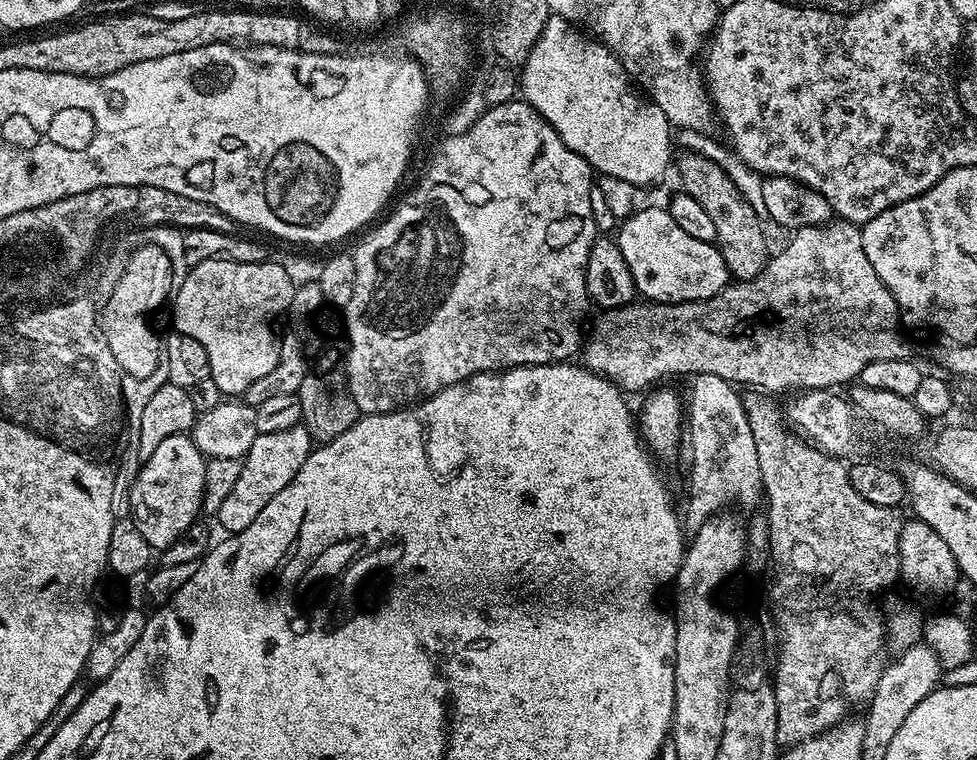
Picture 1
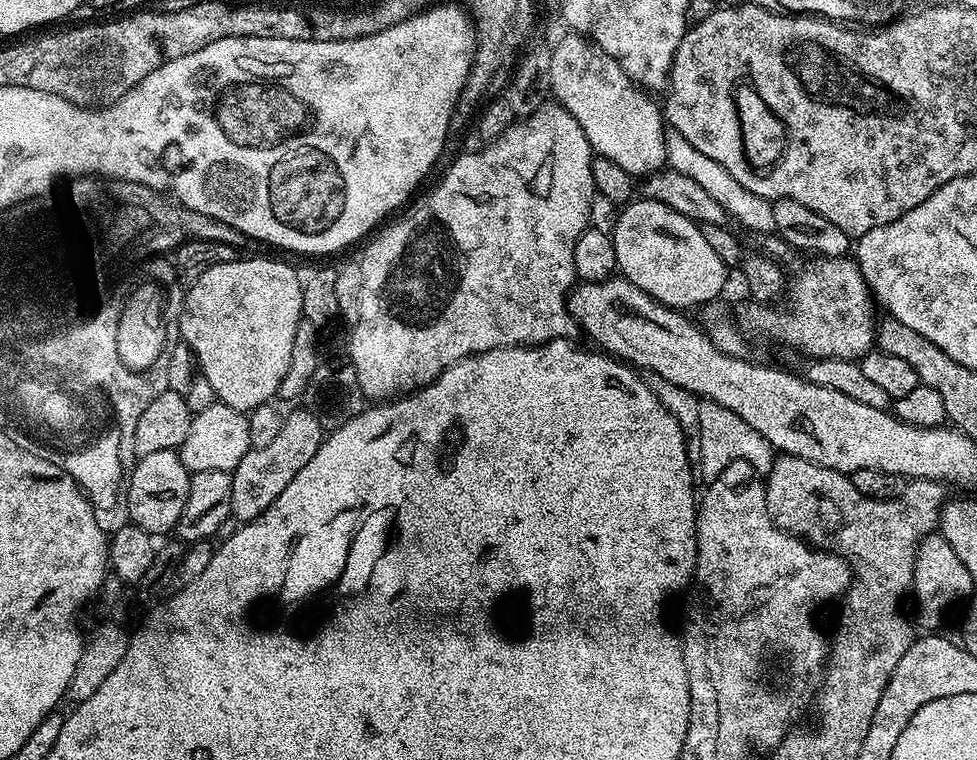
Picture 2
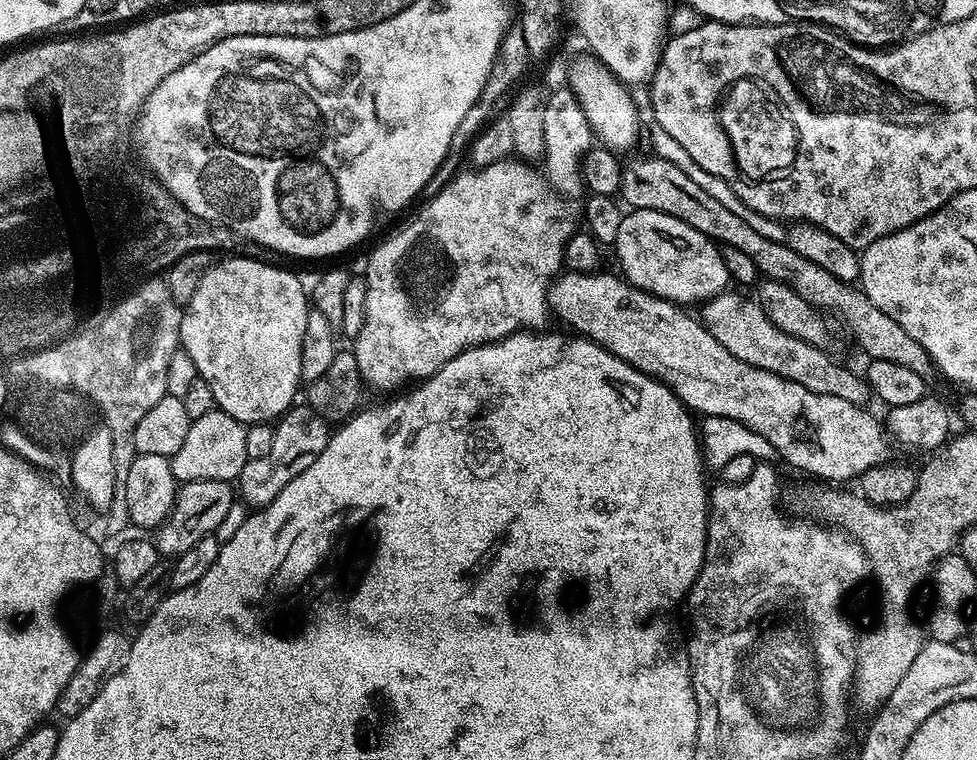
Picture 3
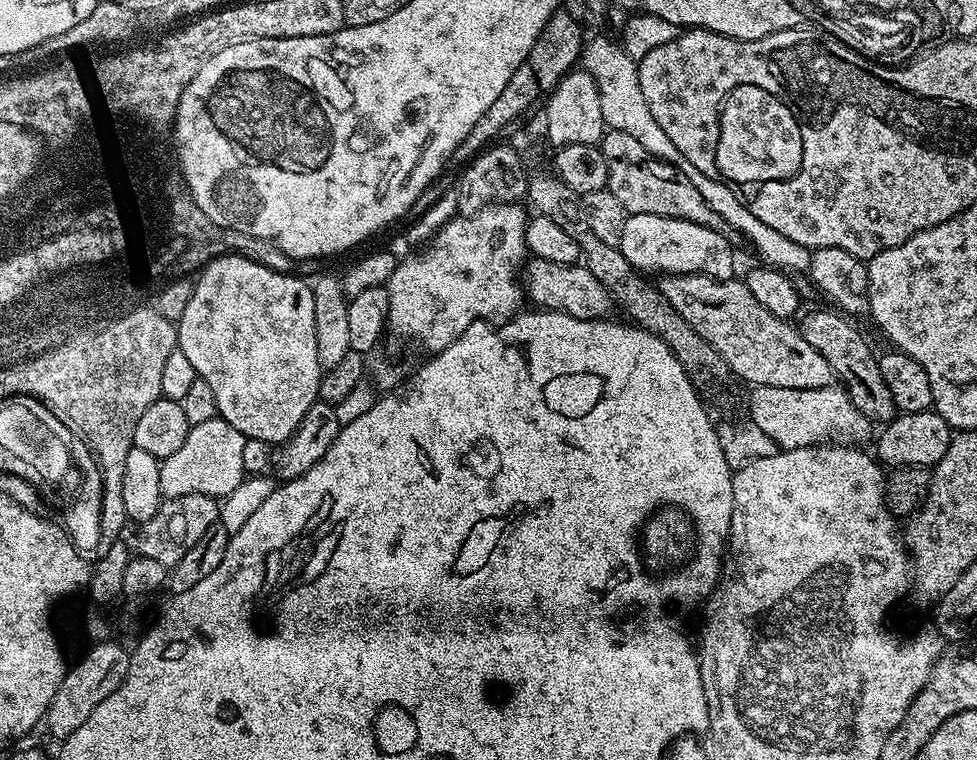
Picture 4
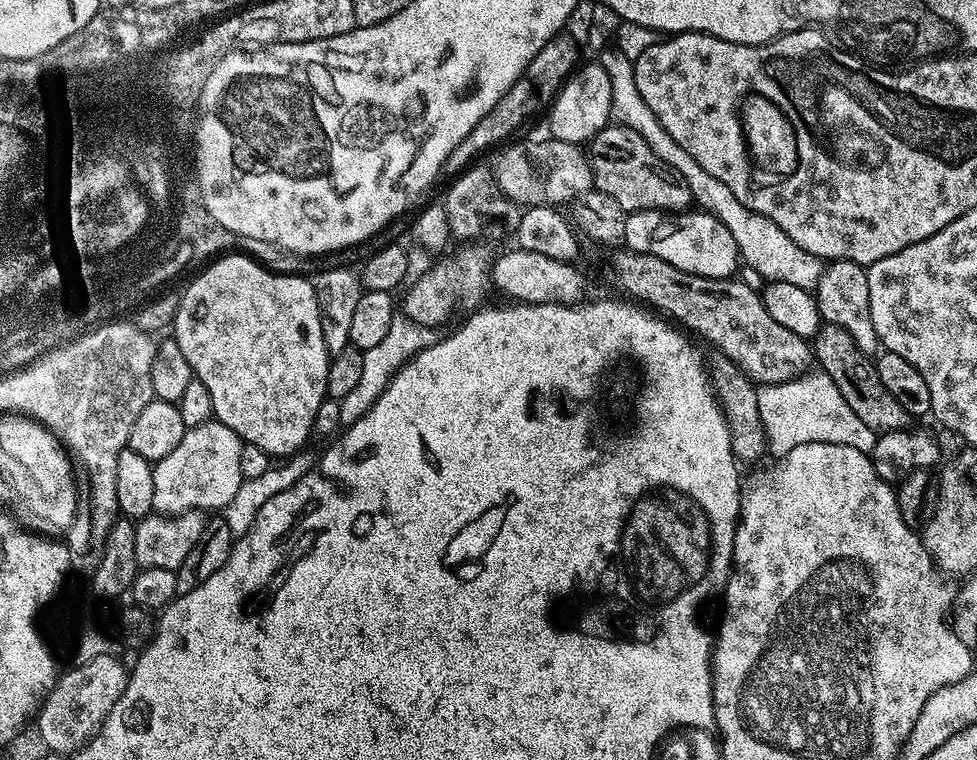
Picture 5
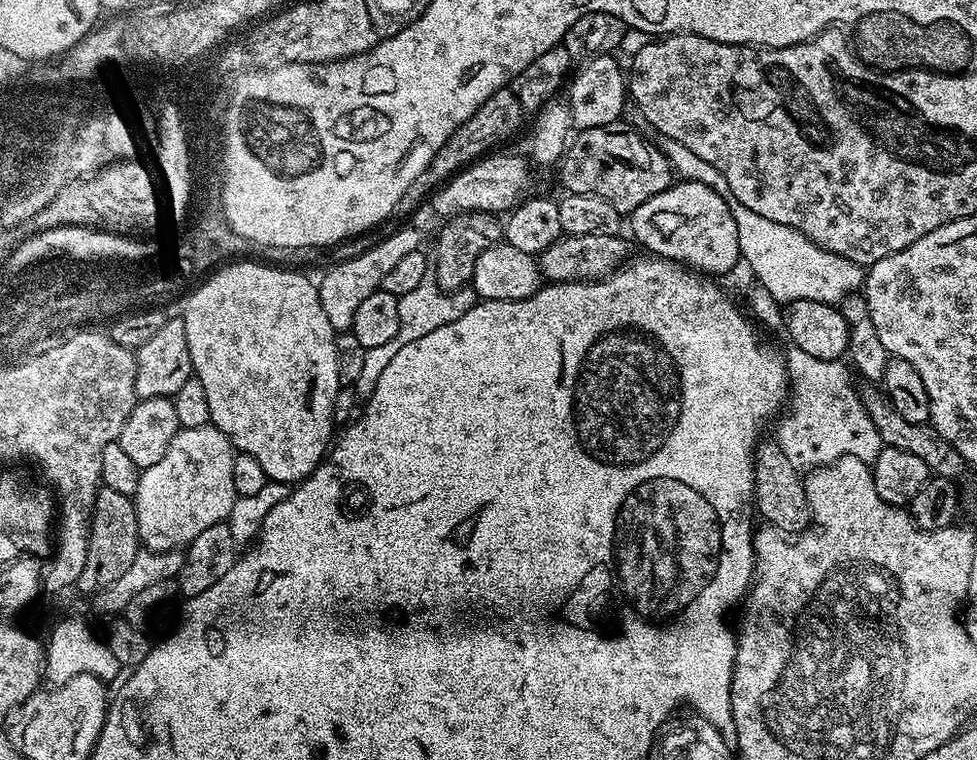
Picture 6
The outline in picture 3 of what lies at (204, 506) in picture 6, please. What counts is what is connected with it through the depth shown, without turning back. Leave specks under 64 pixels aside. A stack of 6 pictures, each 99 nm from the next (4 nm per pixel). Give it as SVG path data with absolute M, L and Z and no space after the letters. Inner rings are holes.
M213 410L203 418L192 421L190 434L182 442L182 450L170 458L172 472L177 481L185 480L227 480L235 481L248 461L246 454L246 427L230 418L230 414Z

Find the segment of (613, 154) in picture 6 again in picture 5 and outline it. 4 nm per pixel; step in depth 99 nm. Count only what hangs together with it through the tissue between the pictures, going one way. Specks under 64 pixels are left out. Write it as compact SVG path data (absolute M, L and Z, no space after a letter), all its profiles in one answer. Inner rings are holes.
M615 122L609 123L592 137L586 148L588 165L592 168L592 182L597 189L610 194L625 212L641 212L651 208L684 210L689 207L687 184L650 150L646 138L634 130Z

